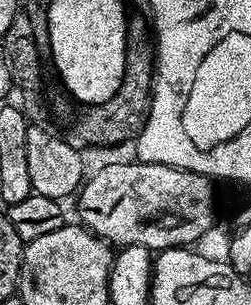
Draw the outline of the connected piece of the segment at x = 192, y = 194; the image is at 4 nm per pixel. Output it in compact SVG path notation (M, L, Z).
M115 163L84 179L76 195L79 222L117 248L142 246L151 252L189 248L213 226L213 186L207 176L167 164Z

